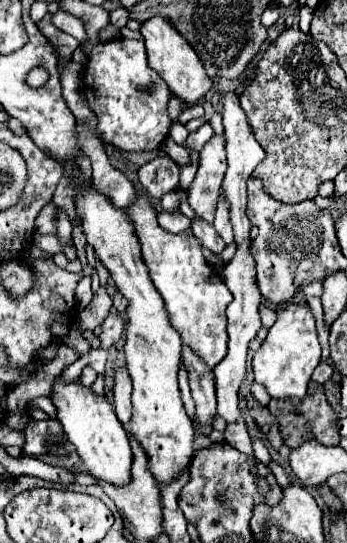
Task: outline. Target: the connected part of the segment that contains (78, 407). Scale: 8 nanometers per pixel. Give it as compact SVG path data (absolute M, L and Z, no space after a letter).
M62 377L54 379L50 399L56 407L56 419L60 421L68 443L76 447L76 453L84 461L88 473L108 483L128 483L132 467L130 439L124 425L116 419L108 399L104 395L96 395L92 389L86 389L80 381L66 383Z

